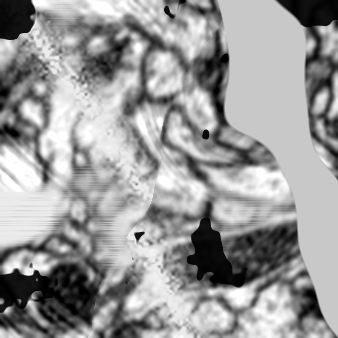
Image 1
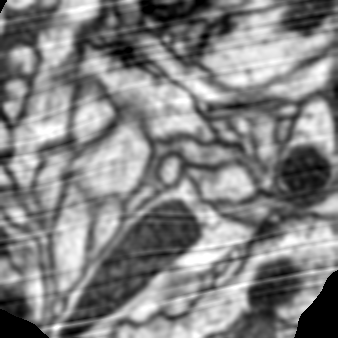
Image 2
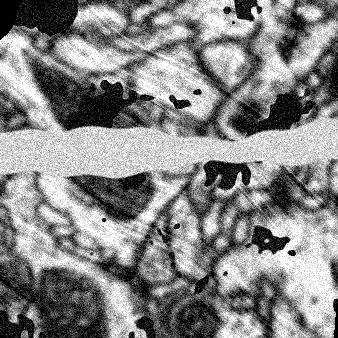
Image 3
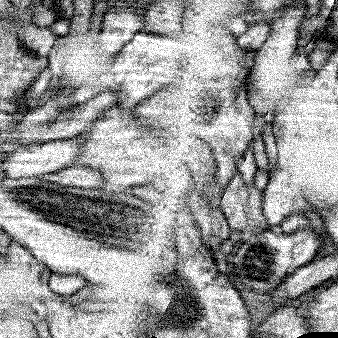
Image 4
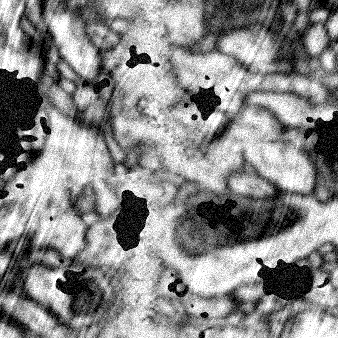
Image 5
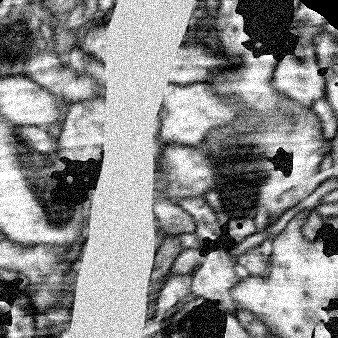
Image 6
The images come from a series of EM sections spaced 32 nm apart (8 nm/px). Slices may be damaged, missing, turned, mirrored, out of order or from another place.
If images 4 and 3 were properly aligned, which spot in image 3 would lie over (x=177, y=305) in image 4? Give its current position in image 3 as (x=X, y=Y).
(x=89, y=326)

